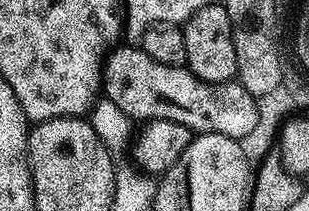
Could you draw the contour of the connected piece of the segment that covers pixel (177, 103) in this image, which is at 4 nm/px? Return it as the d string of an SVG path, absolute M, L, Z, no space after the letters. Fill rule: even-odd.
M121 44L110 53L103 71L103 94L128 118L175 120L175 124L183 124L197 134L241 139L255 128L259 120L257 99L237 80L204 82L184 65L159 63L137 44Z

